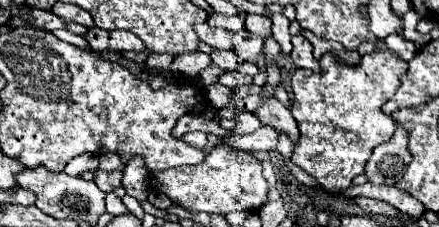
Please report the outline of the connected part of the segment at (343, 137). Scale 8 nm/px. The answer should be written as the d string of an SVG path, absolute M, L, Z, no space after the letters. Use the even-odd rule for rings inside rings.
M374 50L362 56L362 62L354 68L336 64L332 56L330 60L320 74L310 70L296 70L292 74L294 100L290 110L298 122L300 138L290 160L316 178L326 192L338 194L350 188L354 176L364 172L372 148L392 138L396 122L382 112L382 106L396 94L400 74L406 72L408 64L390 50Z

